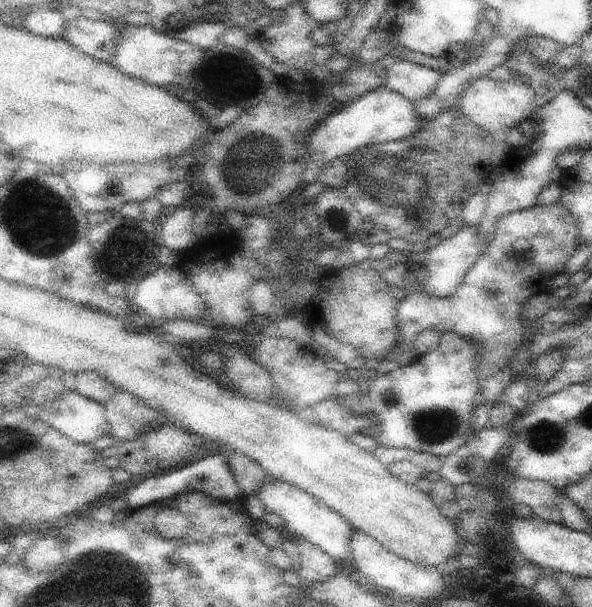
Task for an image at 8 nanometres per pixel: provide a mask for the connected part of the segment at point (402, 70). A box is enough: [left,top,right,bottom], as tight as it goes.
[386,61,442,103]

